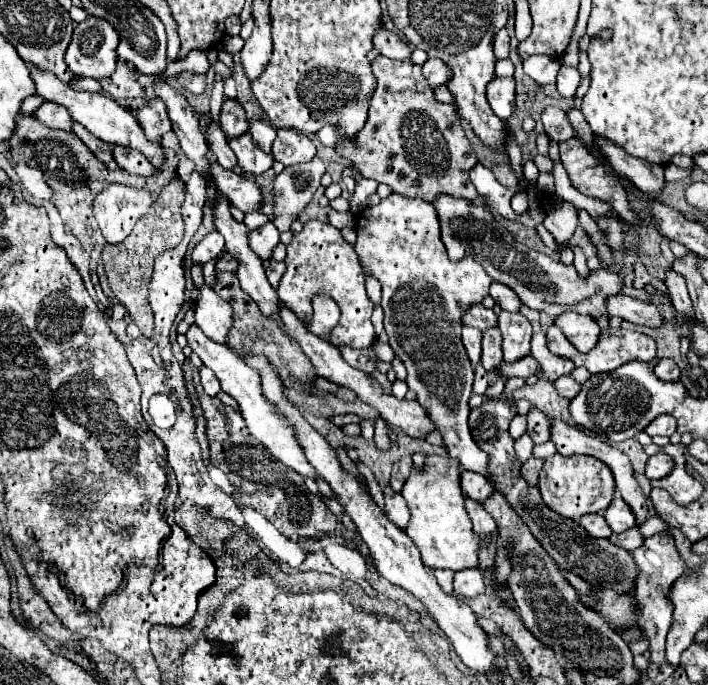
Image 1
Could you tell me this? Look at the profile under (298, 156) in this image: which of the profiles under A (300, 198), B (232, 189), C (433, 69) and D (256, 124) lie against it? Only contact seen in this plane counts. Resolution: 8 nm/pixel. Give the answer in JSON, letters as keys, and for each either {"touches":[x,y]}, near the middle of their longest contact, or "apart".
{"A":{"touches":[303,162]},"B":"apart","C":"apart","D":{"touches":[273,140]}}

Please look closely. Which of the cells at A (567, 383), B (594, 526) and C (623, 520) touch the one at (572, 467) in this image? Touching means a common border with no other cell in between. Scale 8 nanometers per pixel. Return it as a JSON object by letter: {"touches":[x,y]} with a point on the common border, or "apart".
{"A":"apart","B":{"touches":[590,513]},"C":{"touches":[609,504]}}

